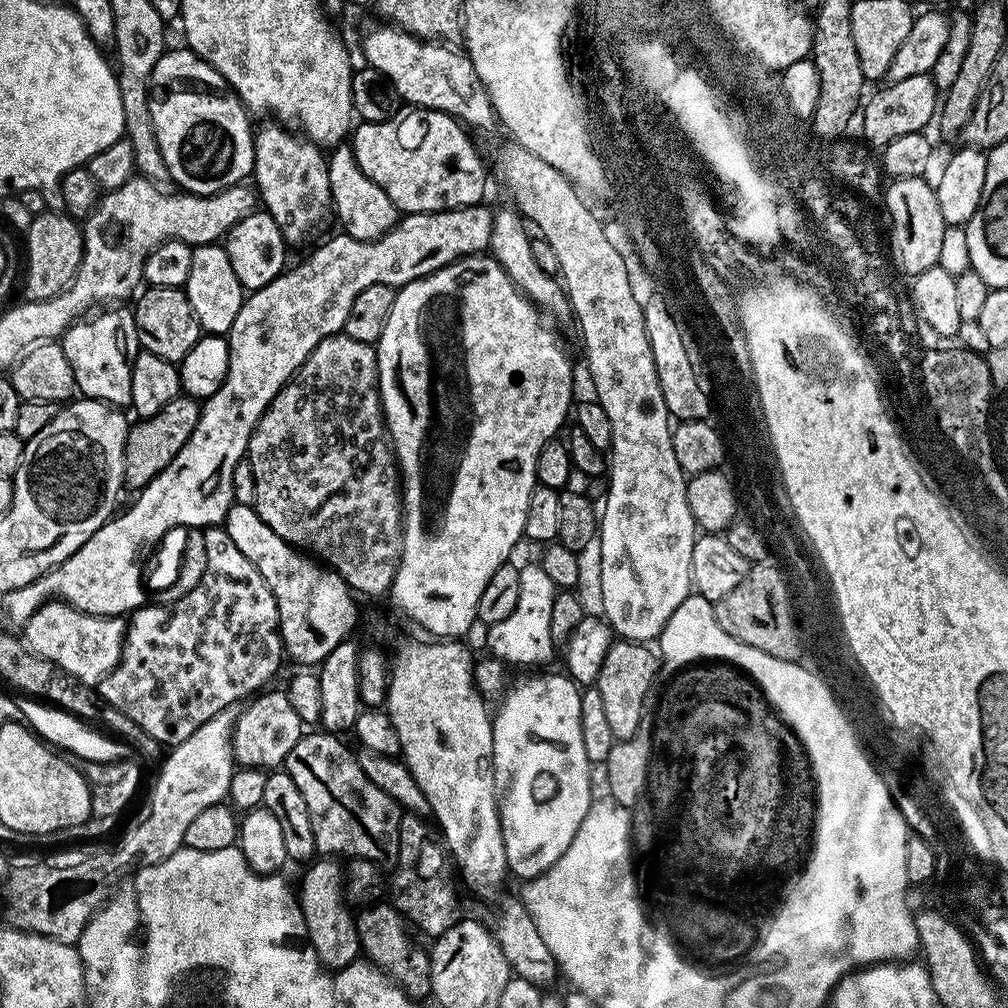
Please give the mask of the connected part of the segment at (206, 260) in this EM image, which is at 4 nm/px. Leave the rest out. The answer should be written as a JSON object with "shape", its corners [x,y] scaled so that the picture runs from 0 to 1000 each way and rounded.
{"shape":[[[221,241],[195,242],[188,256],[188,276],[183,281],[183,291],[196,315],[199,326],[211,333],[222,333],[232,323],[236,308],[240,308],[244,287],[236,280],[232,264],[228,264],[228,252],[224,252]]]}

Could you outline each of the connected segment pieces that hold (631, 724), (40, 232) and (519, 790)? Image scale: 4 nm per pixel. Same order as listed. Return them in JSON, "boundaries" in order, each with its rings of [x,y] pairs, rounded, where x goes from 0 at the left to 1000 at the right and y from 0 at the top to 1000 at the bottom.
{"boundaries":[[[[612,634],[603,645],[597,657],[597,663],[590,677],[593,688],[597,688],[597,705],[601,707],[601,720],[605,720],[605,728],[613,734],[629,732],[629,724],[633,724],[633,716],[641,712],[639,697],[643,694],[643,686],[651,675],[651,666],[657,663],[652,648],[647,647],[642,638],[630,635]]],[[[47,208],[33,214],[26,228],[28,234],[28,275],[24,278],[28,298],[49,298],[70,282],[79,266],[83,251],[83,227],[60,208]]],[[[560,669],[524,671],[506,683],[499,688],[500,695],[488,710],[490,764],[504,863],[509,870],[517,869],[520,875],[527,875],[545,865],[550,855],[562,847],[565,835],[569,835],[569,827],[573,827],[573,819],[577,819],[577,812],[581,812],[581,804],[585,804],[589,787],[587,770],[583,767],[585,759],[577,741],[576,684],[571,676]]]]}

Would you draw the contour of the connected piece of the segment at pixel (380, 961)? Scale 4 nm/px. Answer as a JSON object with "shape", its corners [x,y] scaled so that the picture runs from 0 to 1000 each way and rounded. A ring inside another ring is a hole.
{"shape":[[[385,895],[362,900],[360,904],[353,909],[358,945],[375,957],[404,988],[414,994],[426,991],[429,988],[429,950],[426,941],[416,940],[405,926],[407,917],[401,906]]]}

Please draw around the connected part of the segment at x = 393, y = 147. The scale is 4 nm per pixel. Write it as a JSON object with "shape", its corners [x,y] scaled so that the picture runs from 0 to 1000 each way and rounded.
{"shape":[[[409,105],[401,110],[374,123],[352,124],[347,146],[359,173],[379,185],[383,196],[401,212],[441,210],[477,201],[481,197],[480,163],[461,124],[435,107]]]}

